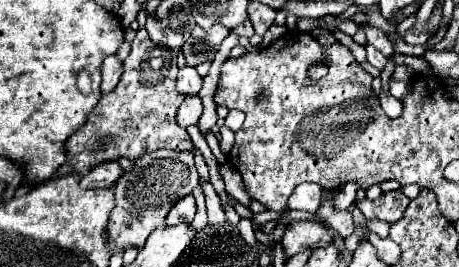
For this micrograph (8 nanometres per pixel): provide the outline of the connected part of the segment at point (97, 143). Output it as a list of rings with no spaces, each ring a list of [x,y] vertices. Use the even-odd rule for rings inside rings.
[[[140,28],[132,40],[132,52],[124,60],[124,74],[118,86],[114,92],[108,92],[100,98],[96,108],[88,114],[86,124],[72,134],[68,140],[68,160],[56,172],[56,176],[68,172],[86,176],[98,164],[120,158],[138,160],[160,148],[194,152],[194,144],[186,128],[180,128],[176,122],[176,112],[188,98],[176,90],[176,76],[176,54],[168,48],[154,46],[148,32]]]

